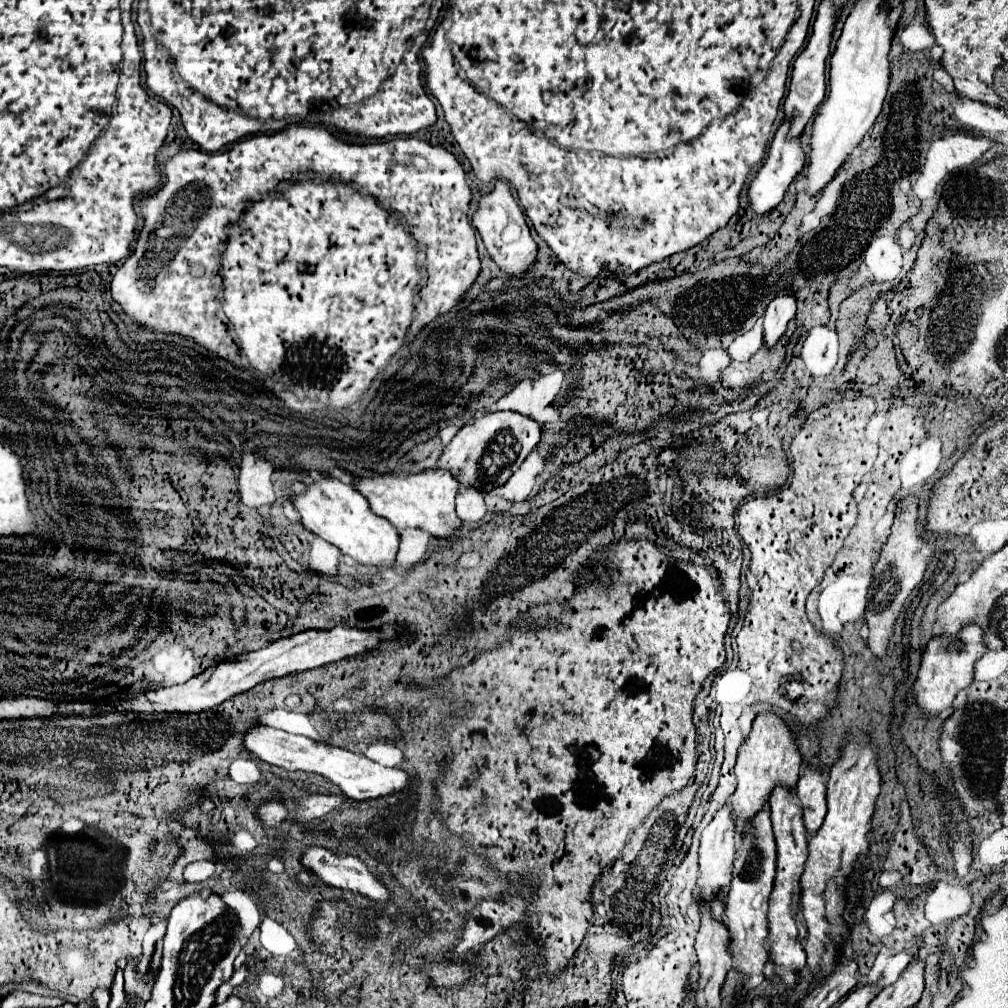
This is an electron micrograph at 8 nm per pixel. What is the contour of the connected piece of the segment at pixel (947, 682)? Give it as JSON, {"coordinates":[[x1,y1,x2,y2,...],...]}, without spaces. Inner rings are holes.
{"coordinates":[[968,624,958,632,958,642,948,642,948,638,942,634,940,638,932,638,924,650,922,666,918,672,918,680,914,684,916,702,924,708,926,714,936,716,942,710,946,710,952,700,956,698,956,692,966,688,974,678,974,664,986,654,984,644,984,630,978,624]]}

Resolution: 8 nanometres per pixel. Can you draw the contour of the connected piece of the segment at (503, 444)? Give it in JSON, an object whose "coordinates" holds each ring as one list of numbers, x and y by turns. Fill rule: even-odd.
{"coordinates":[[512,410,488,412,478,420,466,424,444,448,444,454,438,460,438,468,448,468,460,482,470,484,480,490,492,490,504,484,524,462,524,458,534,450,540,440,540,424]]}

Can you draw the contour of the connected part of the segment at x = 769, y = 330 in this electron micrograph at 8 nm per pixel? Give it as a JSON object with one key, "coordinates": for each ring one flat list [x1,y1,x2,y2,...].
{"coordinates":[[788,290,774,296,774,300,768,304,766,316,764,316,764,342,768,346,776,344,776,340,784,334,786,324,796,314,796,296]]}

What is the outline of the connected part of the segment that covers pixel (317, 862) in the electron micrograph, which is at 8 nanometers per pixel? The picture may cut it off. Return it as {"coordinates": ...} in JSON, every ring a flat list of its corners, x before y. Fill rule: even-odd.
{"coordinates":[[308,846,300,856,300,864,306,870,310,870,312,874,316,874,330,888,340,888,340,890,346,890,346,892,354,892,354,894,366,896,374,902,388,902,392,898,392,892,388,890,388,886,368,868,366,862,362,862,354,854,348,854,348,852,336,854,328,848,324,848,324,846]]}

